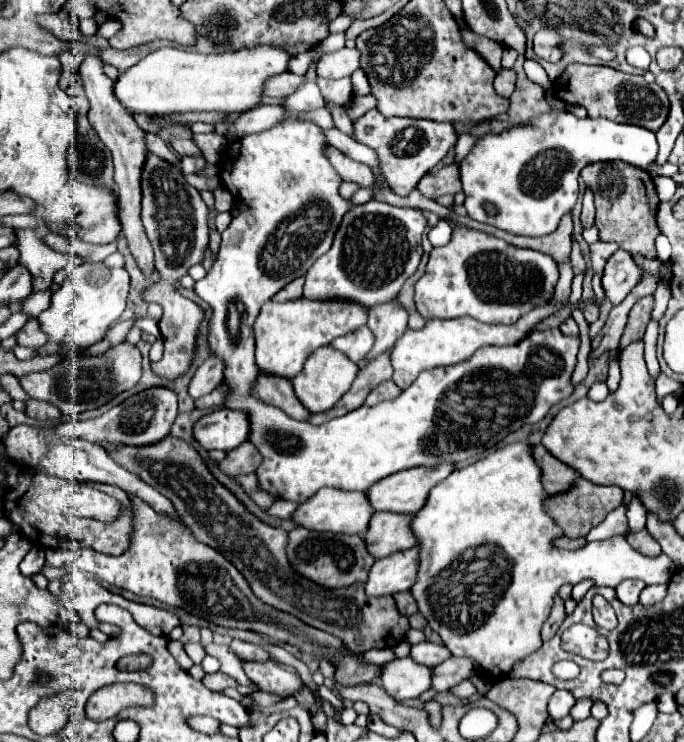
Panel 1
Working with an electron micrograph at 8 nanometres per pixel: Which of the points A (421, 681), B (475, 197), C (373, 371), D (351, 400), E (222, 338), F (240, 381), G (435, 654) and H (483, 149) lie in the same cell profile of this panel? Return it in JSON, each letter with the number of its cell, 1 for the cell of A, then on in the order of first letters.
{"A":1,"B":2,"C":3,"D":3,"E":4,"F":4,"G":5,"H":2}

